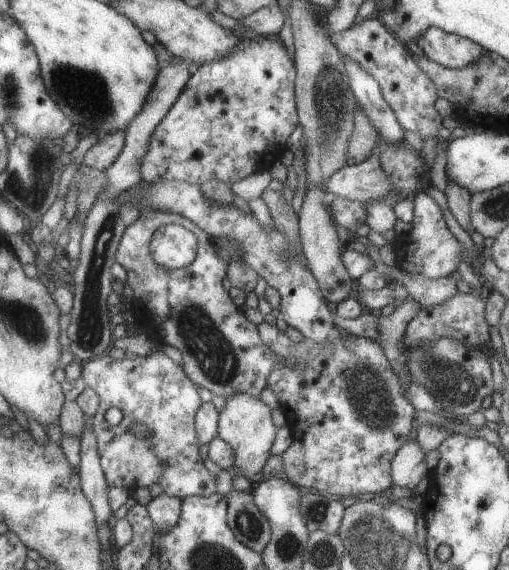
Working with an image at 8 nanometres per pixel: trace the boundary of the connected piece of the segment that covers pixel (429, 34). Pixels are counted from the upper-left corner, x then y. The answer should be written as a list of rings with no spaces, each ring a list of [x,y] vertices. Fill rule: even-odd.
[[[429,26],[414,43],[429,60],[445,68],[463,68],[477,60],[484,48],[468,38]]]

